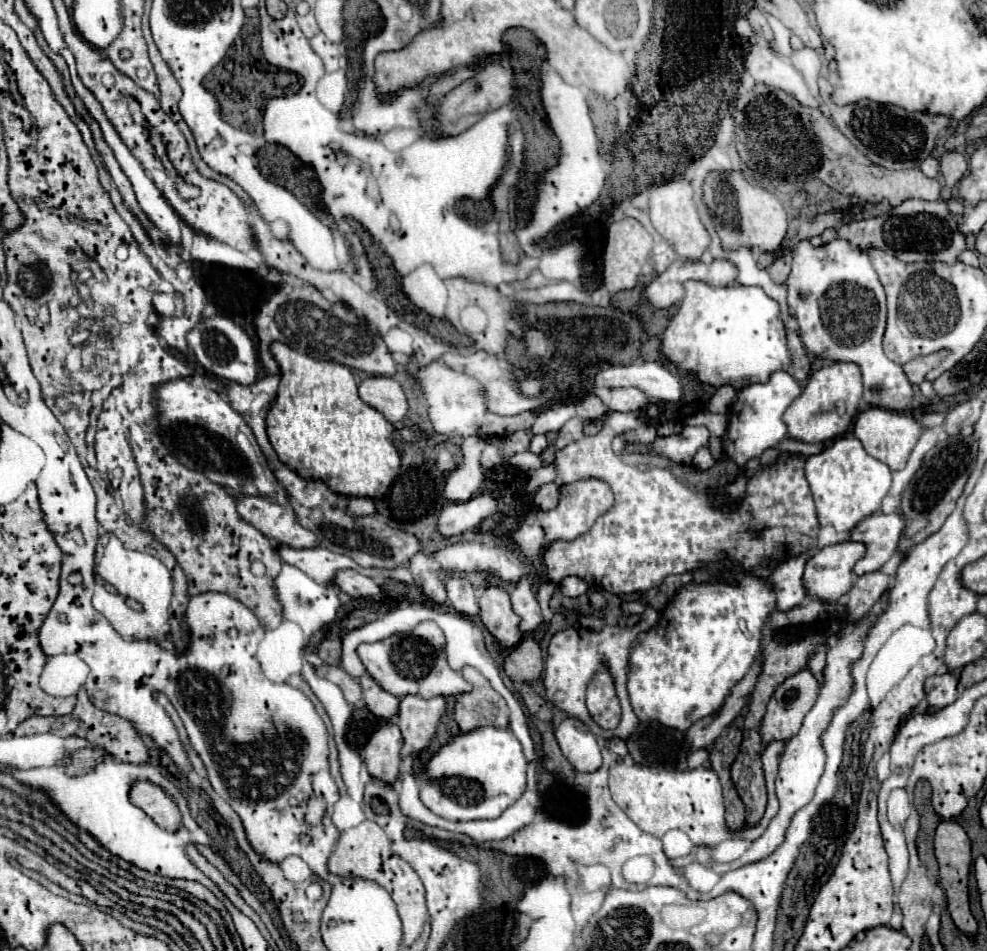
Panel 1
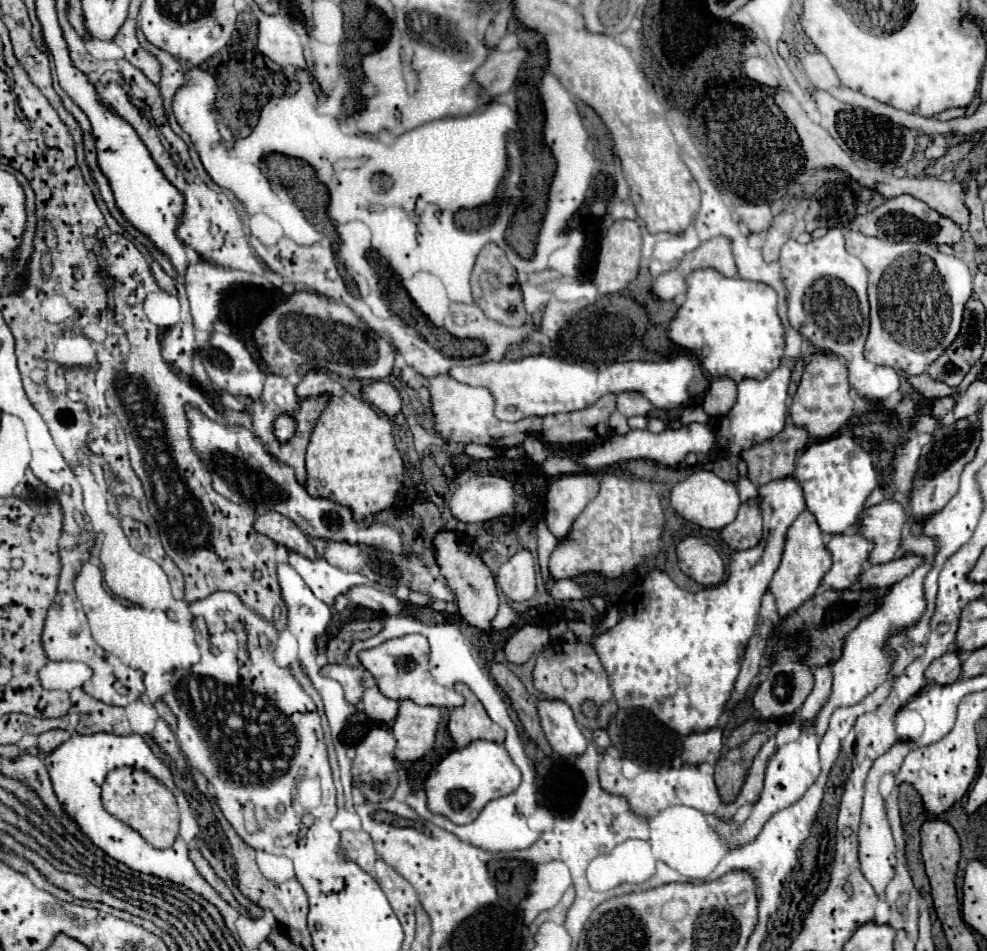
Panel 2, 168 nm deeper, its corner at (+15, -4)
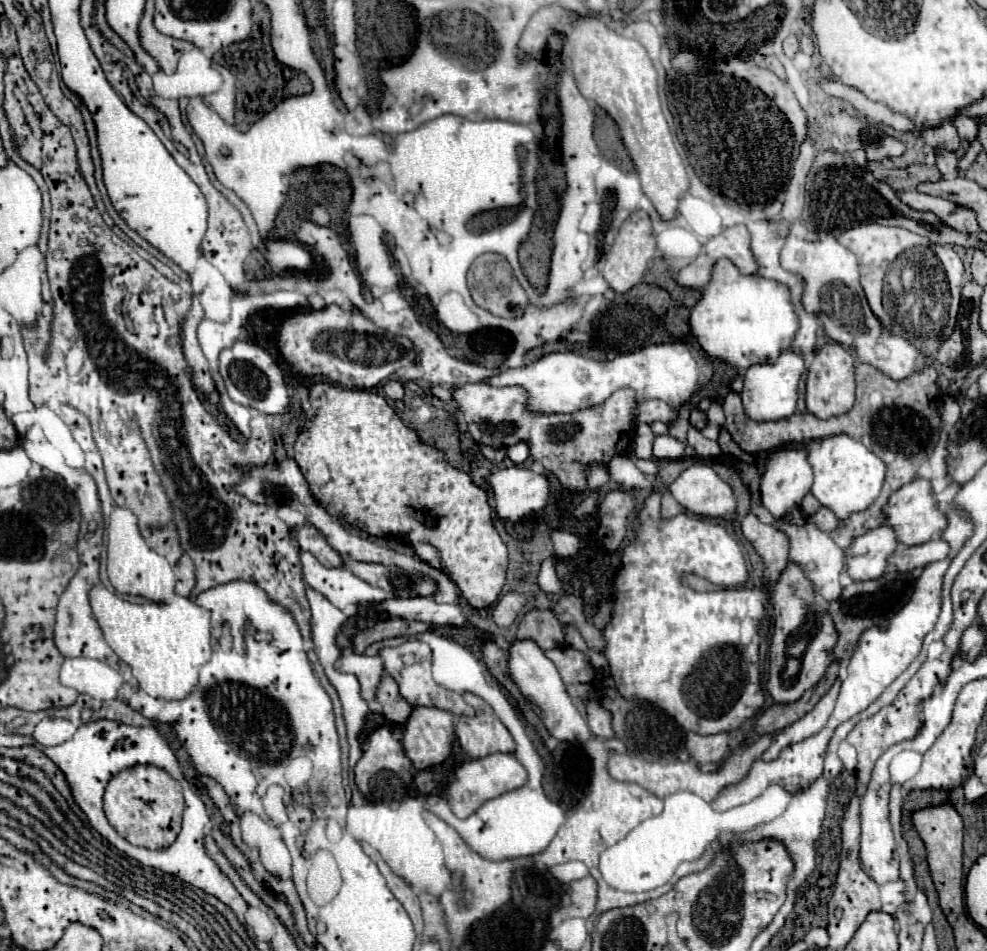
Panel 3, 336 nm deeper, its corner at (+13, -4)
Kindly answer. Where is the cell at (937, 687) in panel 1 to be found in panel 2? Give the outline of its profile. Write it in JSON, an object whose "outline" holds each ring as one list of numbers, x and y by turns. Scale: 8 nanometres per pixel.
{"outline":[[950,650,944,656,940,656,936,662,932,662,926,670,926,680,948,686,960,678,960,660,958,660,958,650]]}

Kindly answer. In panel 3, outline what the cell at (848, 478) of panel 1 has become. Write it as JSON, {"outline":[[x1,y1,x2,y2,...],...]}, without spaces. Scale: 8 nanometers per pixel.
{"outline":[[848,434,824,438,818,446,810,450,808,460,814,468,812,494,822,506,830,508,842,520,854,512,866,510,878,498,886,478,886,464,876,454,866,450,862,442,850,438]]}

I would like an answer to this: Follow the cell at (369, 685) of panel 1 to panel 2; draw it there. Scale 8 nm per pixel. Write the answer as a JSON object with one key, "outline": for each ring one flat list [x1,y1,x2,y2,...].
{"outline":[[364,672,362,674,362,684,364,684,364,694,362,694,362,706,368,718,376,720,376,722,386,722,390,724,396,718,396,710,398,710,398,702,386,698,380,688,376,686,374,678]]}

